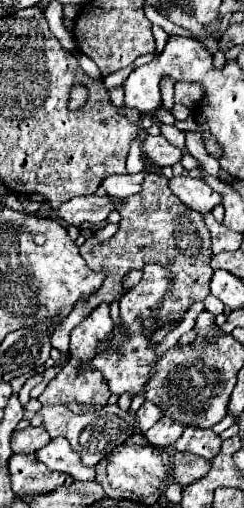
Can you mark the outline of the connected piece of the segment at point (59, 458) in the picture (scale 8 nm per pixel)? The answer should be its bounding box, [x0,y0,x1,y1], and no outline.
[37,437,95,481]

